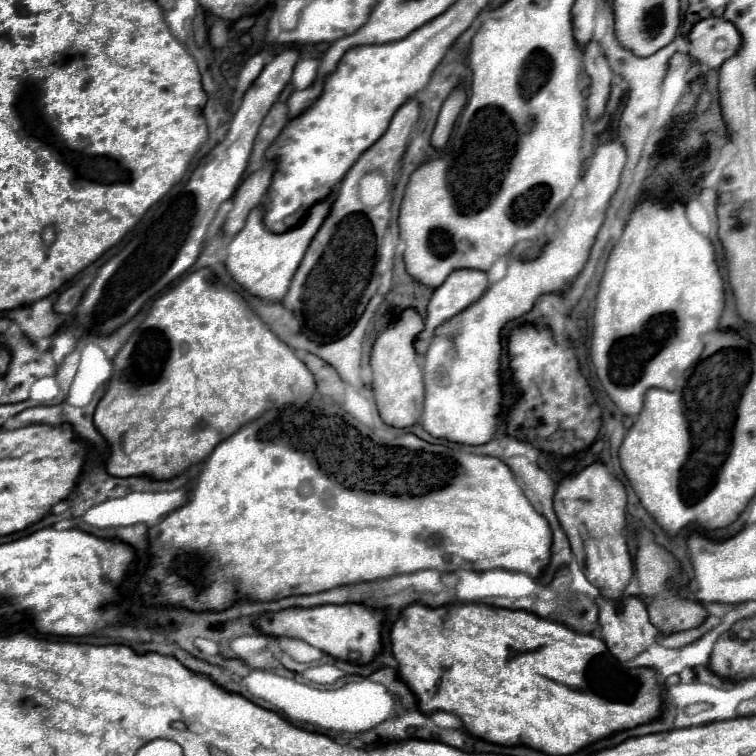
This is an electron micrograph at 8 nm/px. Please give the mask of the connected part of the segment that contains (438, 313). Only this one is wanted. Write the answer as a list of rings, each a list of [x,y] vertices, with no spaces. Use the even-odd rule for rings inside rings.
[[[454,270],[444,284],[440,284],[428,304],[426,326],[416,338],[416,350],[422,356],[432,340],[434,328],[446,322],[448,318],[460,314],[466,306],[476,302],[488,288],[488,274],[482,270]]]

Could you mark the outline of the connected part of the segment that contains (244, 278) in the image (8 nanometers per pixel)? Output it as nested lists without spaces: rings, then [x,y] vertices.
[[[334,192],[326,198],[316,202],[310,210],[308,216],[296,224],[294,228],[286,230],[284,234],[274,234],[264,226],[264,204],[256,206],[248,220],[246,226],[232,238],[228,244],[228,256],[226,256],[226,268],[232,274],[232,278],[244,286],[250,294],[256,294],[260,298],[266,298],[270,302],[278,302],[286,296],[290,282],[294,278],[294,272],[298,270],[302,256],[306,252],[306,246],[310,246],[314,234],[318,232],[318,226],[326,220],[326,214],[330,212],[330,204],[334,202]]]

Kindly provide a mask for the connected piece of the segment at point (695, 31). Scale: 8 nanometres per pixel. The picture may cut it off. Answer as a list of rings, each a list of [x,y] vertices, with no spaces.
[[[704,18],[688,34],[688,54],[710,70],[718,70],[742,46],[738,28],[726,18]]]

